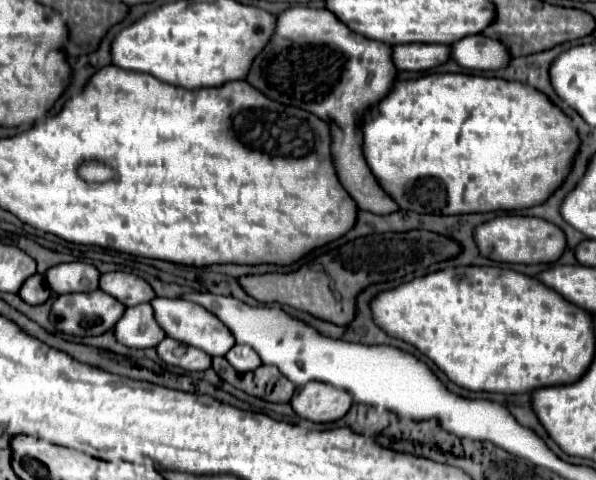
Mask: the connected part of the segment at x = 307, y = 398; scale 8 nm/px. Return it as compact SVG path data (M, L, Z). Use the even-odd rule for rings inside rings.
M308 382L296 388L290 406L292 410L310 422L336 422L340 420L352 404L352 396L322 382Z

